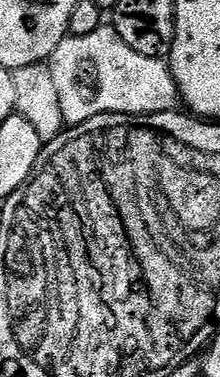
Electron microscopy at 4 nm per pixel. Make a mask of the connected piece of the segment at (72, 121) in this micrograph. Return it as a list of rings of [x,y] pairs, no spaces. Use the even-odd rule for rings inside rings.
[[[101,28],[80,38],[64,38],[51,54],[49,65],[68,127],[80,126],[102,114],[160,114],[176,109],[181,102],[170,65],[162,58],[133,52],[113,28]]]

